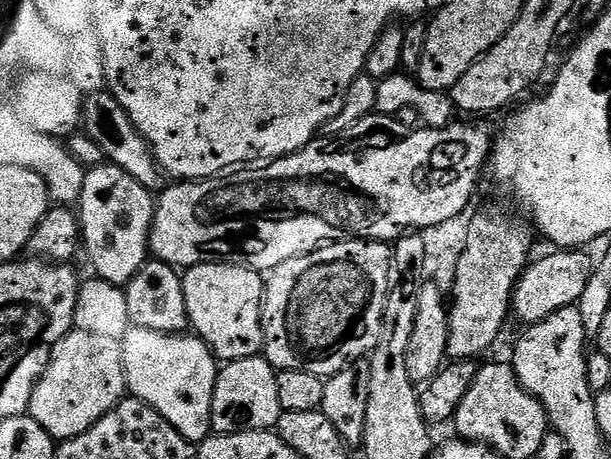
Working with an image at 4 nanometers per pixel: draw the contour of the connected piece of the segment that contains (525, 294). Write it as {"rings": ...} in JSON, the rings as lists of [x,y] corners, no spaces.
{"rings":[[[553,250],[550,256],[542,260],[534,259],[526,268],[525,273],[519,278],[517,289],[513,291],[513,303],[511,305],[515,316],[522,320],[522,325],[538,324],[546,320],[551,314],[555,314],[564,308],[574,307],[580,301],[583,290],[587,290],[589,279],[593,277],[594,261],[589,261],[588,251],[585,250]]]}

